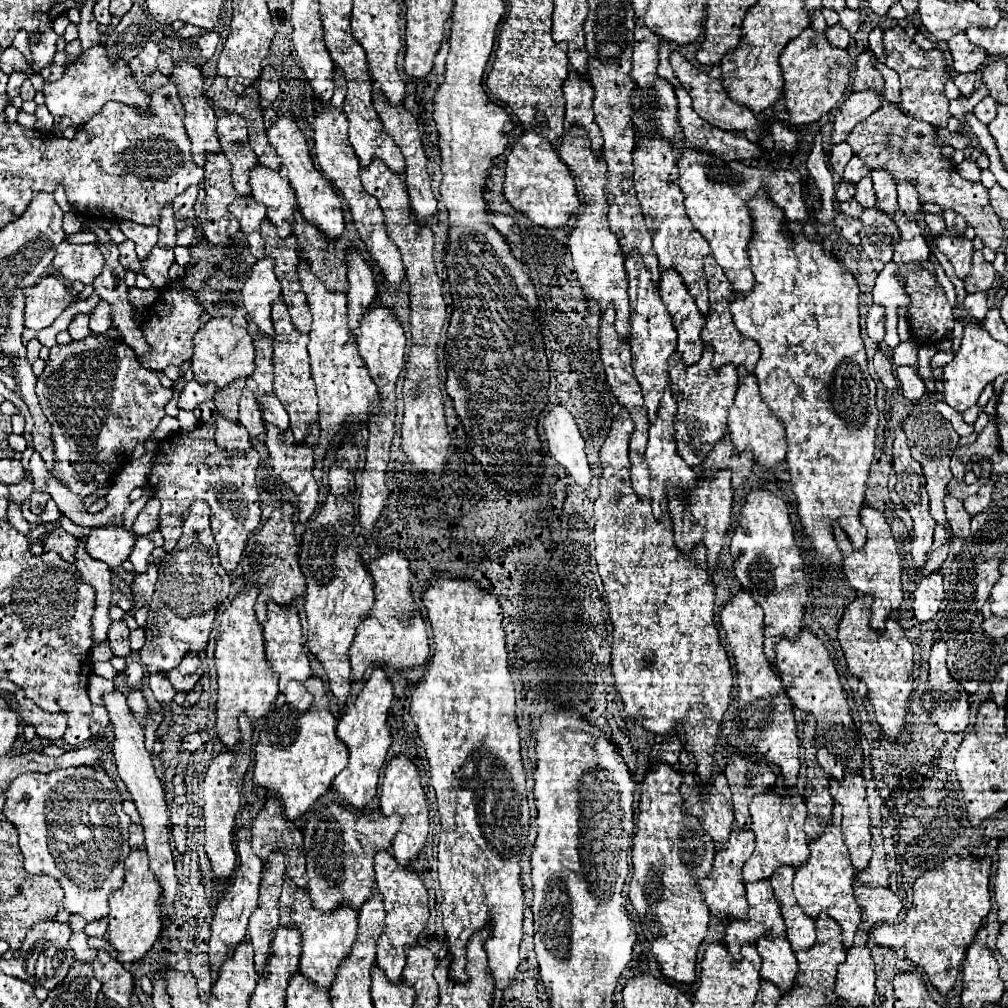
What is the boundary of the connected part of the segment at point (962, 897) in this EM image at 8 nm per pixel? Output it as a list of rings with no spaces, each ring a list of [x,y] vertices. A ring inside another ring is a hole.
[[[990,816],[984,822],[988,834],[976,840],[974,854],[952,854],[950,862],[938,862],[914,880],[912,906],[902,922],[882,924],[874,928],[876,944],[888,946],[892,950],[900,948],[904,956],[910,958],[926,974],[930,984],[940,994],[948,994],[954,988],[960,962],[966,956],[968,946],[974,942],[982,920],[992,910],[988,894],[992,858],[986,854],[986,846],[988,838],[996,842],[1002,838],[1002,820],[996,822],[996,818],[998,816]]]

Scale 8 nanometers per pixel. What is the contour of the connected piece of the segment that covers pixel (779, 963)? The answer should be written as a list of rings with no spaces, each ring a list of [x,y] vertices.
[[[762,936],[756,940],[756,950],[762,956],[762,980],[776,984],[782,994],[788,994],[794,988],[798,962],[794,952],[790,950],[790,944],[786,942],[786,936]]]

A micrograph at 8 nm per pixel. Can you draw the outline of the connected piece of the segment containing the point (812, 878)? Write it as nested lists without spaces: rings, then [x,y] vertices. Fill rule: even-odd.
[[[836,804],[832,810],[832,824],[824,830],[824,834],[820,838],[810,842],[808,862],[796,868],[794,896],[806,916],[816,918],[820,912],[824,912],[830,918],[834,918],[842,928],[842,936],[844,936],[842,946],[844,946],[844,950],[850,950],[850,946],[854,942],[854,932],[860,924],[860,910],[856,906],[854,892],[852,892],[852,882],[854,882],[856,870],[848,858],[848,846],[844,842],[840,822],[842,822],[842,806]]]

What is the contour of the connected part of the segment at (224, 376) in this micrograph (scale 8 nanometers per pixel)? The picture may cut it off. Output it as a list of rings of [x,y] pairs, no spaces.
[[[212,318],[204,324],[194,336],[194,354],[192,354],[192,372],[194,380],[202,386],[216,384],[224,388],[238,378],[248,378],[254,372],[254,342],[248,332],[240,326],[234,326],[228,318]]]

